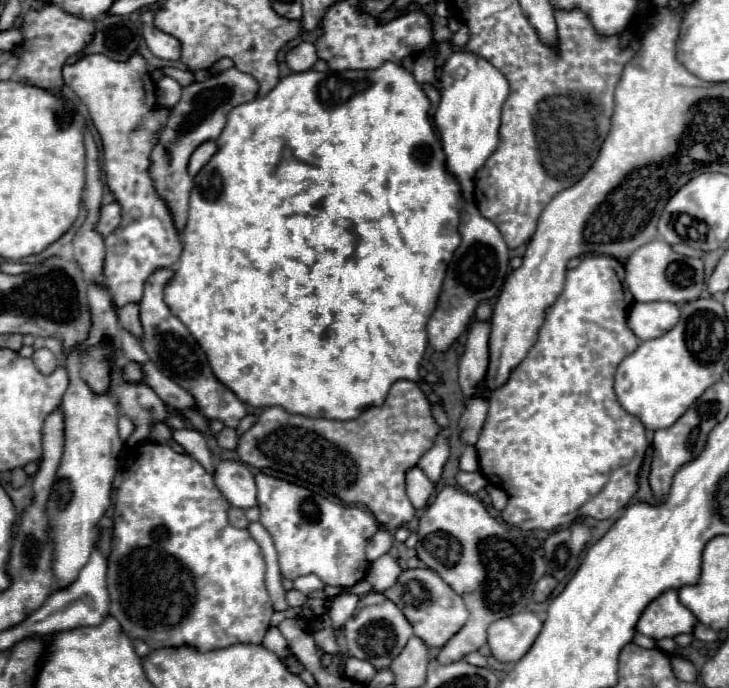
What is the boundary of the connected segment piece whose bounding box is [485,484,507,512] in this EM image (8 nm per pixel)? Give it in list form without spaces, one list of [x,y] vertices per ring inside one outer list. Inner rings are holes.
[[[487,484],[487,486],[485,486],[485,490],[487,490],[487,494],[491,496],[495,510],[499,510],[499,512],[501,512],[501,510],[505,508],[505,504],[507,504],[507,494],[505,494],[501,488],[495,488],[495,486],[491,486],[491,484]]]

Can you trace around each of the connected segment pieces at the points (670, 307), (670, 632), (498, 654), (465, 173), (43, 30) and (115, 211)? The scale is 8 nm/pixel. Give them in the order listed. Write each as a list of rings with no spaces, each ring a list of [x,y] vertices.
[[[633,302],[627,314],[627,326],[643,342],[659,338],[675,326],[679,308],[671,302]]]
[[[665,590],[643,610],[635,630],[653,640],[661,640],[691,632],[695,624],[697,618],[679,602],[677,590]]]
[[[519,612],[499,618],[487,630],[491,654],[499,662],[517,662],[535,642],[543,622],[533,612]]]
[[[457,50],[443,66],[443,94],[435,112],[435,126],[441,134],[441,144],[447,154],[447,168],[461,184],[463,198],[473,200],[473,176],[499,144],[501,106],[509,96],[507,78],[485,58]]]
[[[49,4],[43,10],[29,10],[23,16],[23,40],[25,50],[21,54],[19,66],[15,70],[17,78],[29,84],[37,84],[41,88],[47,88],[51,92],[59,92],[61,88],[61,66],[71,54],[77,54],[83,50],[93,38],[93,24],[87,20],[81,20],[77,16],[71,16],[63,12],[61,8]]]
[[[117,202],[101,206],[101,214],[99,214],[99,220],[97,220],[97,232],[99,232],[103,238],[109,236],[109,234],[117,228],[117,224],[119,224],[119,220],[121,220],[119,212],[121,212],[121,206],[119,206]]]

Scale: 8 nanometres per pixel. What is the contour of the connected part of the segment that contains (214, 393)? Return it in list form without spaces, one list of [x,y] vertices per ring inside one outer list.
[[[171,268],[155,270],[149,276],[149,282],[145,284],[143,298],[139,302],[139,316],[141,316],[141,324],[143,324],[141,348],[149,354],[149,360],[163,374],[167,374],[171,380],[175,380],[179,386],[183,386],[185,390],[189,390],[195,396],[199,412],[203,416],[213,418],[213,420],[217,418],[217,420],[225,422],[225,426],[235,428],[237,422],[247,414],[245,404],[229,388],[225,388],[221,382],[217,382],[217,378],[213,376],[213,372],[211,372],[211,368],[207,364],[207,358],[205,358],[203,350],[195,342],[195,338],[189,334],[189,330],[185,328],[185,324],[179,318],[175,318],[175,314],[165,304],[165,300],[163,300],[163,288],[165,288],[167,280],[171,278],[171,274],[173,274]]]

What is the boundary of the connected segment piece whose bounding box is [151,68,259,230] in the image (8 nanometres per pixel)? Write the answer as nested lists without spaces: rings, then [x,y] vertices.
[[[229,68],[217,76],[211,76],[205,82],[193,82],[183,88],[181,100],[173,108],[167,126],[161,132],[161,138],[153,148],[153,156],[151,156],[151,178],[155,182],[157,192],[167,200],[175,218],[175,226],[179,230],[183,230],[187,220],[187,202],[189,202],[187,190],[191,190],[193,186],[193,180],[187,174],[187,162],[191,152],[201,142],[215,140],[221,134],[227,114],[233,110],[233,106],[253,100],[257,96],[257,88],[259,88],[257,80],[249,74],[239,72],[237,68]]]

